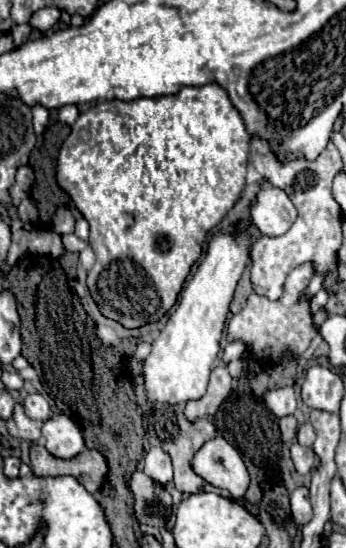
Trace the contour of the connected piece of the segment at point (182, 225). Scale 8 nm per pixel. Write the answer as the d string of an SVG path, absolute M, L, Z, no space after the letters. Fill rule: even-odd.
M216 82L206 86L186 86L180 92L168 96L168 98L136 98L132 102L122 100L108 100L98 102L92 110L80 114L76 124L72 126L70 136L64 140L58 156L58 184L70 194L76 208L82 212L82 216L90 224L90 246L96 254L96 262L92 270L88 272L88 288L98 304L100 312L122 324L124 328L140 328L150 322L158 322L174 304L176 298L184 286L186 276L190 274L190 268L202 254L202 246L206 244L206 236L212 228L220 224L220 220L232 210L236 200L240 198L244 184L246 184L246 168L248 168L248 148L250 148L250 134L246 132L244 120L240 118L240 112L230 102L228 94L218 86Z

